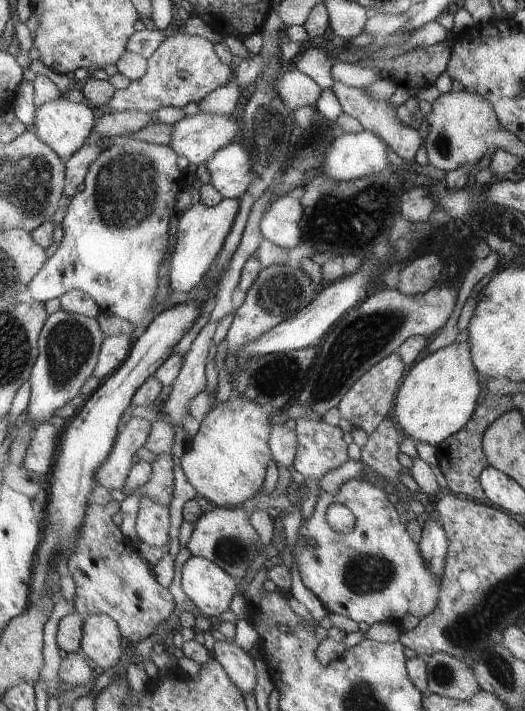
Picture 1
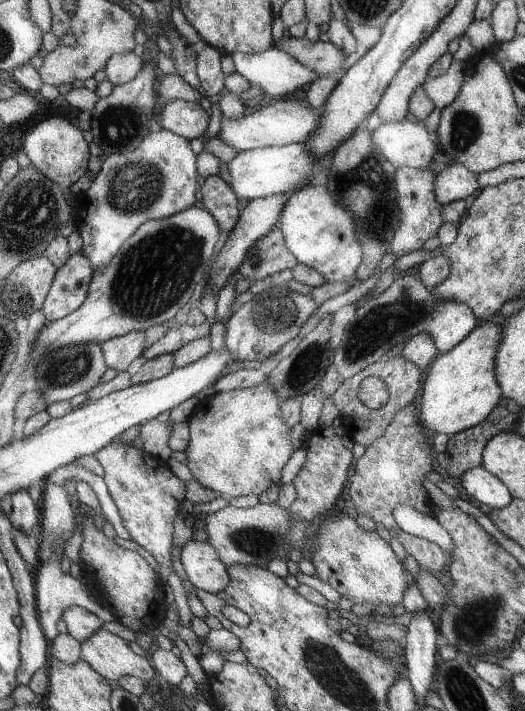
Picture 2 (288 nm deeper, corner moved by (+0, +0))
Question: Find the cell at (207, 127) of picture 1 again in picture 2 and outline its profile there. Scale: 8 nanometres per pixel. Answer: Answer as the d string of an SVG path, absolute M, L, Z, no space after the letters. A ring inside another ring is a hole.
M275 100L261 110L243 116L243 118L227 118L227 114L221 112L221 126L217 132L217 138L221 142L227 142L231 148L239 152L259 150L267 146L289 146L289 144L303 144L311 138L311 134L317 132L321 124L321 110L315 110L309 102L291 102L291 100Z

